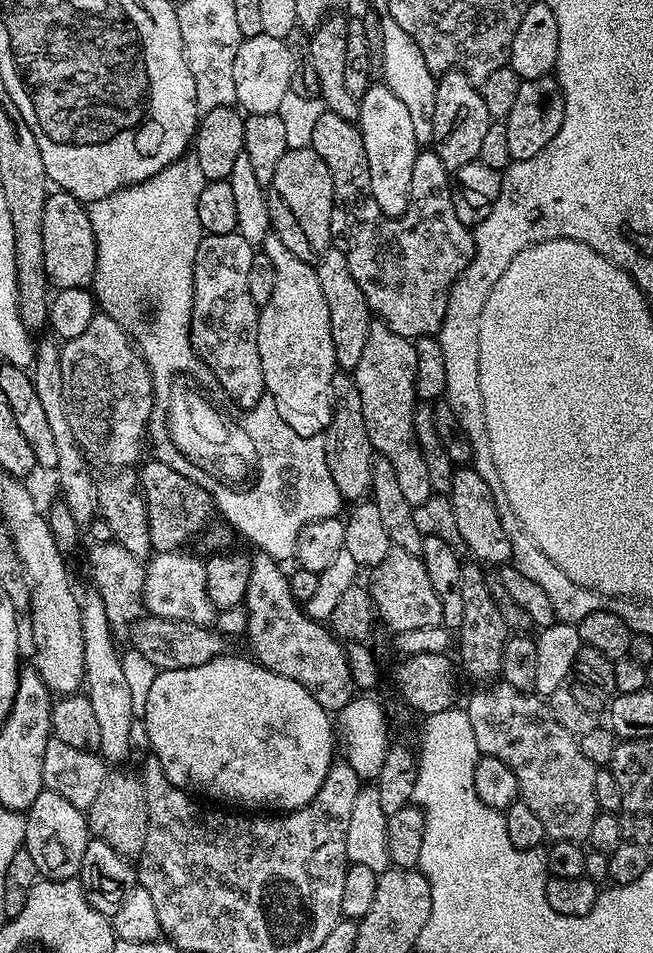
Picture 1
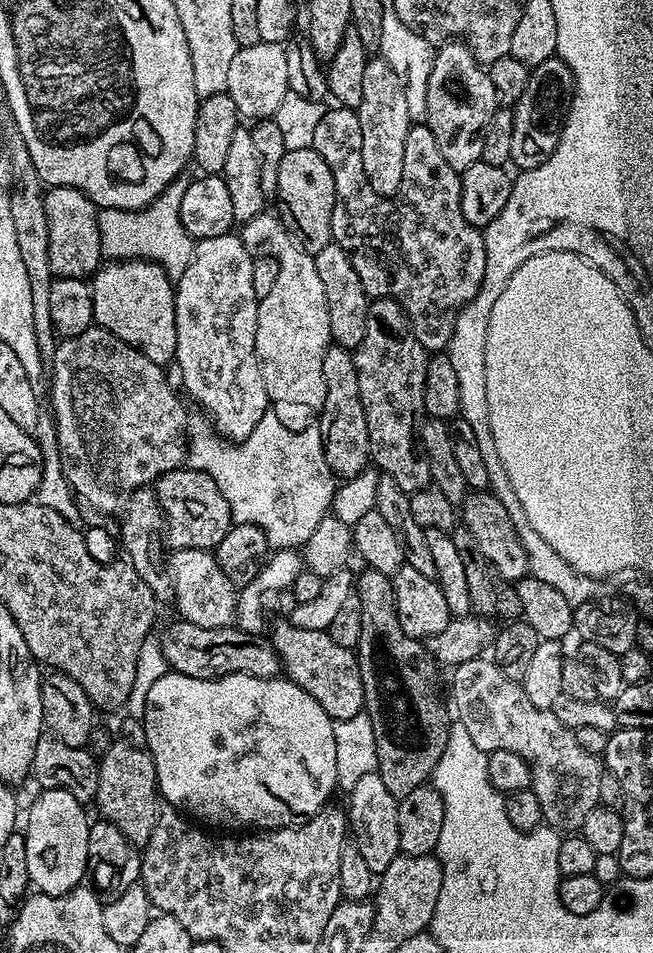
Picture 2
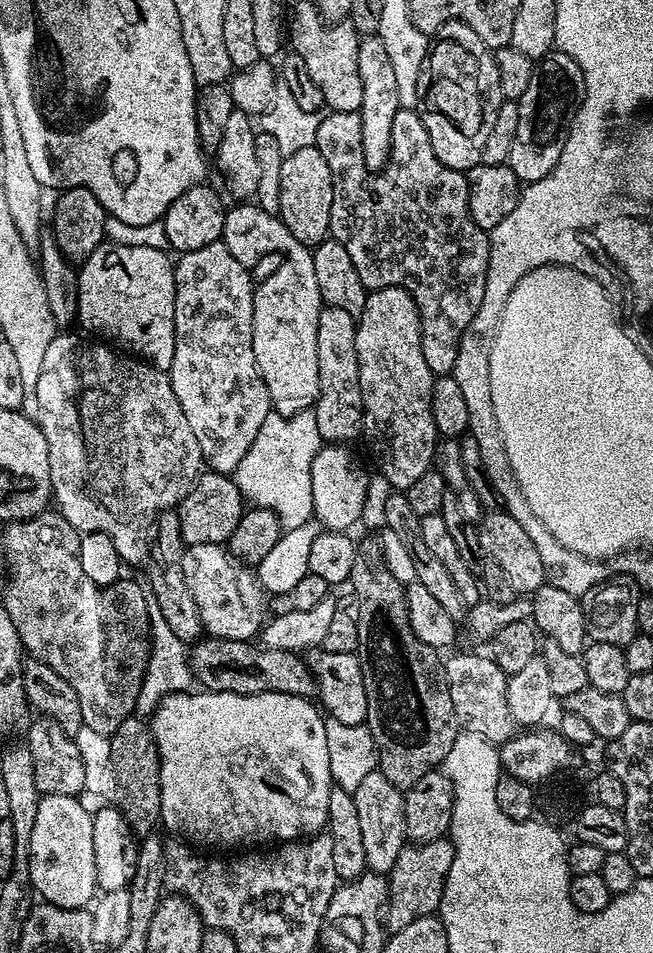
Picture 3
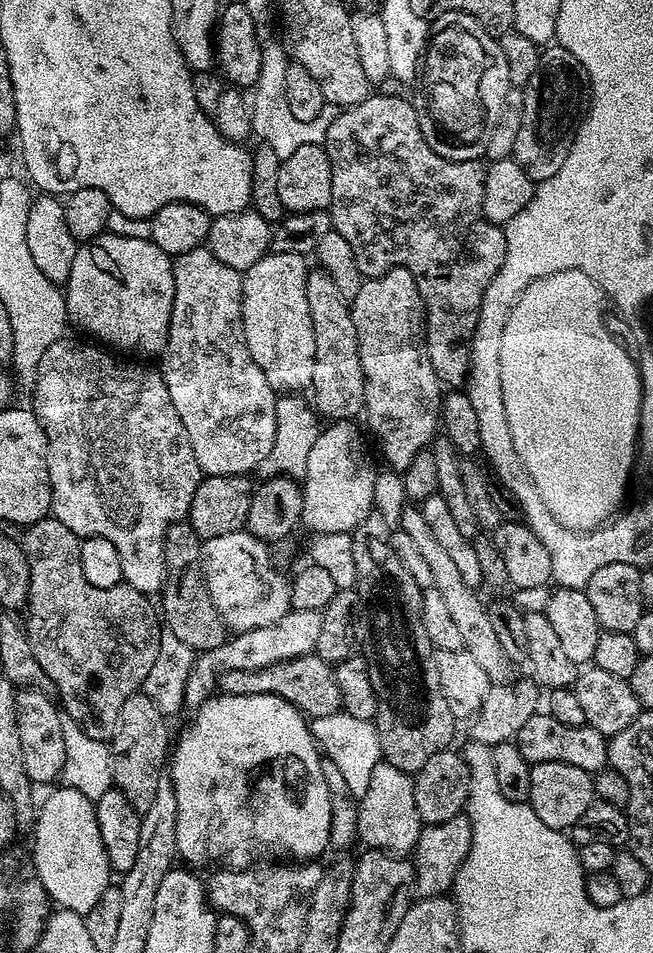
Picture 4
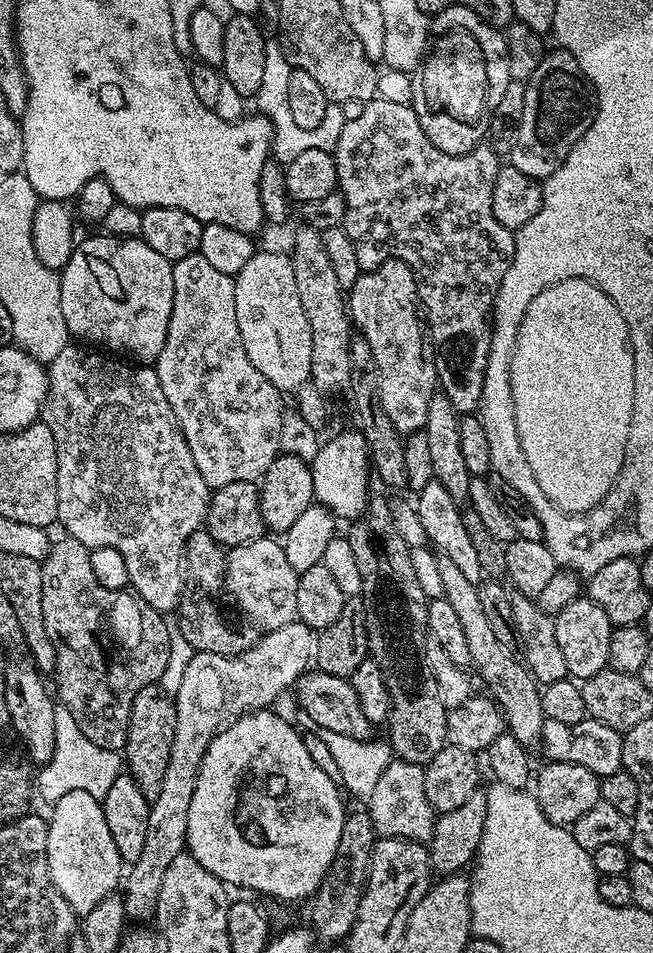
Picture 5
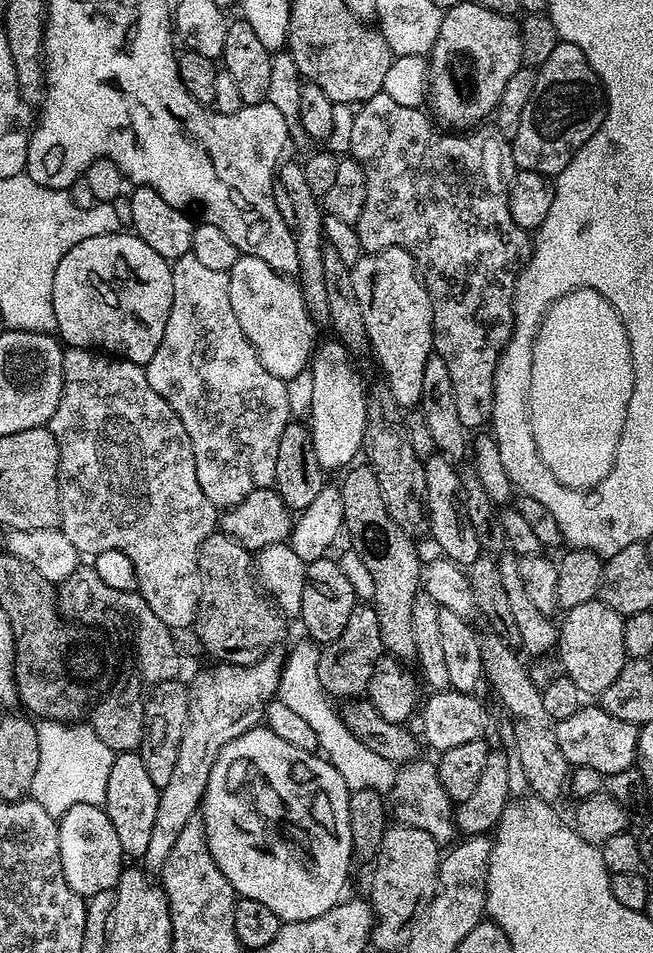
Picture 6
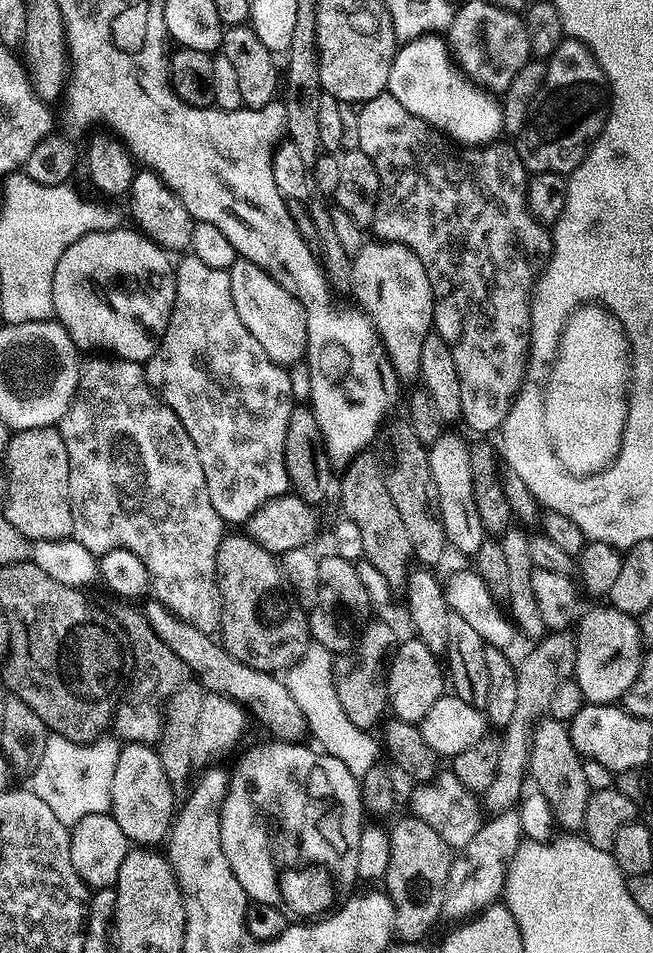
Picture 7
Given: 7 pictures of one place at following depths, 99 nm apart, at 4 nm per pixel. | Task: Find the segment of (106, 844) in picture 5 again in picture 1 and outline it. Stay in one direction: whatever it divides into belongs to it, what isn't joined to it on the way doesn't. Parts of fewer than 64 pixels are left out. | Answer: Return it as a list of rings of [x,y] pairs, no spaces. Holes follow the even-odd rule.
[[[45,790],[38,794],[34,806],[28,809],[26,820],[24,847],[28,849],[30,858],[34,858],[34,866],[38,866],[41,877],[50,880],[75,877],[82,866],[82,854],[86,854],[90,839],[85,813],[70,806],[62,794]]]

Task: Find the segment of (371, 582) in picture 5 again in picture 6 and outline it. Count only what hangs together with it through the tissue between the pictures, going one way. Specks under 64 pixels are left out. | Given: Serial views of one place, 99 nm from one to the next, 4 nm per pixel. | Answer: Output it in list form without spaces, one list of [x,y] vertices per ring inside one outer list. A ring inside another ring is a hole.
[[[360,463],[349,467],[343,473],[344,481],[338,484],[345,507],[346,536],[352,539],[351,551],[362,558],[374,581],[374,598],[370,603],[378,614],[384,652],[401,662],[412,662],[416,658],[412,619],[416,593],[422,588],[422,563],[413,537],[407,536],[402,526],[390,518],[390,510],[386,510],[374,470],[367,463]]]

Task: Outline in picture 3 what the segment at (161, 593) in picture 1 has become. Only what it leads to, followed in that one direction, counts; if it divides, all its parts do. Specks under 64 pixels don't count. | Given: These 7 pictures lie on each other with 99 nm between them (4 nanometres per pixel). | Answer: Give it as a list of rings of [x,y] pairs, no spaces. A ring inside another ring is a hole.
[[[187,545],[184,550],[183,569],[186,582],[190,586],[190,594],[194,598],[194,606],[198,606],[198,614],[202,618],[202,626],[208,636],[217,636],[223,640],[251,641],[261,631],[266,620],[266,615],[264,616],[266,593],[260,587],[257,573],[249,565],[239,560],[237,556],[231,555],[225,545]]]

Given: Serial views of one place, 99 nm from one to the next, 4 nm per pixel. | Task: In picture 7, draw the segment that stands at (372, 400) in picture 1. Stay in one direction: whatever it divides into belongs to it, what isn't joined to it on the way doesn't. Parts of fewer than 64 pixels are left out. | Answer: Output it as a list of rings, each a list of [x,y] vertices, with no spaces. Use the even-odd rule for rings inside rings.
[[[366,242],[362,250],[352,257],[352,278],[350,289],[352,296],[361,312],[370,318],[374,330],[380,335],[380,345],[386,350],[390,362],[394,366],[401,381],[415,381],[420,374],[419,355],[422,354],[422,338],[433,331],[432,287],[430,278],[426,278],[426,266],[418,262],[418,254],[404,244],[389,244],[387,242]]]

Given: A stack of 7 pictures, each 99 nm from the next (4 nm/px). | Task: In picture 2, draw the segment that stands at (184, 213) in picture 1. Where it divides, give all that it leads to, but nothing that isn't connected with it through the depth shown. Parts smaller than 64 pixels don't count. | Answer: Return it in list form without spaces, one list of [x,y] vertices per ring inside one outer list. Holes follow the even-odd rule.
[[[177,178],[170,186],[166,186],[166,190],[153,204],[147,204],[144,208],[139,208],[137,212],[127,212],[121,208],[103,209],[98,215],[98,230],[100,231],[103,255],[112,260],[153,260],[155,264],[161,264],[169,276],[173,278],[181,276],[192,257],[194,243],[182,222],[182,214],[180,213],[182,194],[186,194],[187,189],[188,180]]]

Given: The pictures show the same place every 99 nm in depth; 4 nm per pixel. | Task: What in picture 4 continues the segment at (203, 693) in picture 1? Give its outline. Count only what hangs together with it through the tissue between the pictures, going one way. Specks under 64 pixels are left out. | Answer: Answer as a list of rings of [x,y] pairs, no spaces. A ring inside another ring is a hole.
[[[220,694],[215,698],[209,698],[204,701],[203,704],[195,711],[196,716],[192,720],[192,725],[185,730],[180,736],[180,741],[175,741],[174,747],[170,752],[170,775],[172,777],[172,789],[174,794],[178,798],[178,830],[176,831],[176,850],[181,861],[192,864],[216,864],[212,866],[219,866],[224,870],[235,870],[237,868],[251,868],[259,865],[261,862],[312,862],[324,852],[324,848],[329,847],[328,839],[330,838],[330,822],[332,807],[330,806],[330,790],[326,786],[326,778],[322,778],[322,766],[320,761],[322,759],[321,753],[318,751],[318,745],[315,740],[312,739],[312,729],[309,721],[306,719],[304,713],[297,710],[290,702],[286,702],[280,696],[271,696],[270,694],[254,694],[253,696],[234,696],[231,694]]]

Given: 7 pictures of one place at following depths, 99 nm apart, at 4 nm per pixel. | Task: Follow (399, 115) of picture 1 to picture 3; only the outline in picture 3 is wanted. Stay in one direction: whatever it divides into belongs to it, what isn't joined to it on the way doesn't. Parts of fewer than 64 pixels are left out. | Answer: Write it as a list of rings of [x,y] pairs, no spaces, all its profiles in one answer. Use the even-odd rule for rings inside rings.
[[[365,36],[358,46],[358,74],[362,78],[362,154],[366,166],[380,170],[389,163],[392,152],[392,127],[396,124],[396,115],[402,112],[398,102],[398,82],[394,75],[394,66],[386,50],[386,42],[379,36]]]

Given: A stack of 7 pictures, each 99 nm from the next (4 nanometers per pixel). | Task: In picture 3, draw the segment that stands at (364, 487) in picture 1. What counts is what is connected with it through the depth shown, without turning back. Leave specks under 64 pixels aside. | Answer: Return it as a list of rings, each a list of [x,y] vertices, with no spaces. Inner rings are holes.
[[[324,306],[320,309],[320,317],[318,318],[318,386],[320,387],[320,397],[316,399],[314,411],[316,413],[316,421],[318,422],[318,434],[321,441],[329,444],[344,444],[351,442],[350,440],[360,440],[364,430],[364,403],[362,402],[362,390],[358,382],[358,350],[356,349],[356,325],[357,317],[346,310],[338,310],[338,306]]]

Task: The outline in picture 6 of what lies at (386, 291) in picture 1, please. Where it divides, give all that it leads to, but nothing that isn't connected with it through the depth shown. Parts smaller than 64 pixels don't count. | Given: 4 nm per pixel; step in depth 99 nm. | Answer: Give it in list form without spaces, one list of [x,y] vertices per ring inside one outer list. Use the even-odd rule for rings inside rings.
[[[384,91],[374,94],[374,98],[365,100],[363,104],[359,105],[358,111],[354,115],[354,130],[350,130],[350,156],[351,159],[360,163],[366,174],[366,204],[356,223],[356,233],[360,247],[365,253],[381,252],[387,248],[401,248],[414,258],[416,271],[420,273],[420,278],[424,281],[432,303],[432,346],[435,355],[440,356],[442,362],[446,362],[450,383],[454,385],[454,403],[458,405],[458,418],[462,421],[464,428],[480,430],[492,419],[494,372],[500,352],[506,346],[512,333],[512,323],[514,322],[512,292],[516,288],[516,278],[520,275],[521,267],[530,255],[530,232],[529,229],[518,226],[518,222],[514,222],[514,218],[510,218],[510,206],[508,205],[510,180],[507,175],[504,177],[505,141],[499,135],[483,136],[482,133],[476,131],[471,134],[439,136],[435,127],[437,128],[437,125],[427,111],[402,106],[402,102],[394,102],[394,98],[390,98],[390,94],[386,94]]]

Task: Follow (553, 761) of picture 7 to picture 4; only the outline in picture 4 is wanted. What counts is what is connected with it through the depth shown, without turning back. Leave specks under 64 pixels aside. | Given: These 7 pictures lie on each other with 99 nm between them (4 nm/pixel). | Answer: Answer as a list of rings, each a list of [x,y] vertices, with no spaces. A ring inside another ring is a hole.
[[[405,506],[398,521],[398,528],[399,531],[410,534],[414,546],[418,546],[418,550],[421,551],[426,566],[430,566],[432,587],[438,590],[438,594],[442,594],[451,618],[462,634],[464,651],[470,654],[470,658],[474,658],[474,662],[478,662],[478,666],[482,666],[482,670],[486,670],[492,684],[508,684],[511,681],[514,661],[508,657],[502,642],[498,642],[498,637],[494,634],[494,626],[490,622],[485,601],[480,601],[481,593],[477,589],[466,586],[466,581],[462,579],[461,572],[458,571],[447,551],[442,550],[442,546],[438,546],[426,518],[422,518],[419,507]]]

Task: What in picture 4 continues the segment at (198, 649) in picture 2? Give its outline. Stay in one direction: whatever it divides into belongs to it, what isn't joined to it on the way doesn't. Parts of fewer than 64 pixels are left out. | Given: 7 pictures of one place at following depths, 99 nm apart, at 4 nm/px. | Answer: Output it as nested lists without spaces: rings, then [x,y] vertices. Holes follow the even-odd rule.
[[[315,654],[299,656],[258,670],[223,671],[218,676],[218,688],[221,693],[234,696],[253,696],[254,694],[280,696],[312,720],[326,718],[341,711],[342,708],[333,665],[327,664]]]

